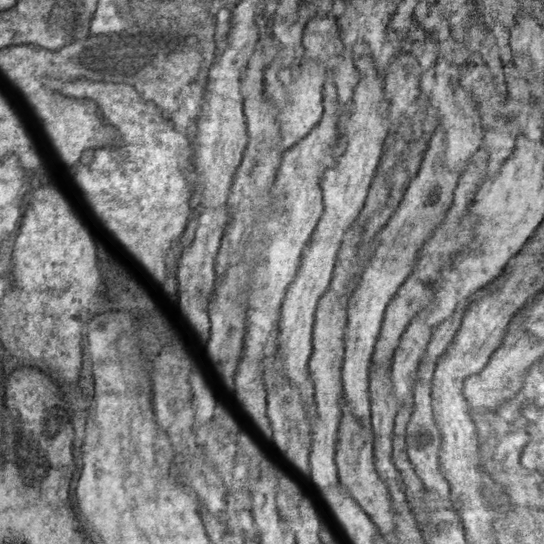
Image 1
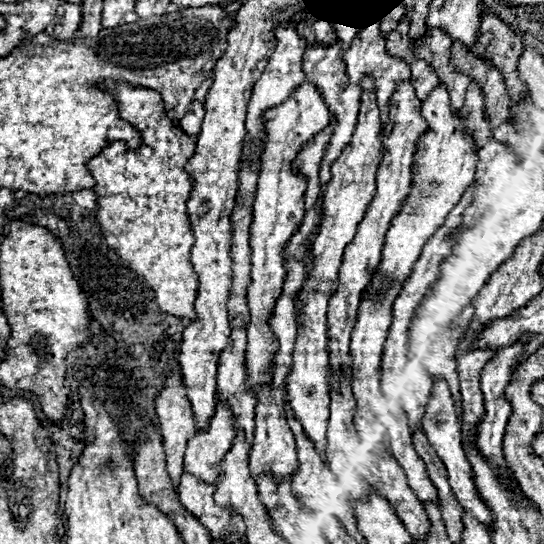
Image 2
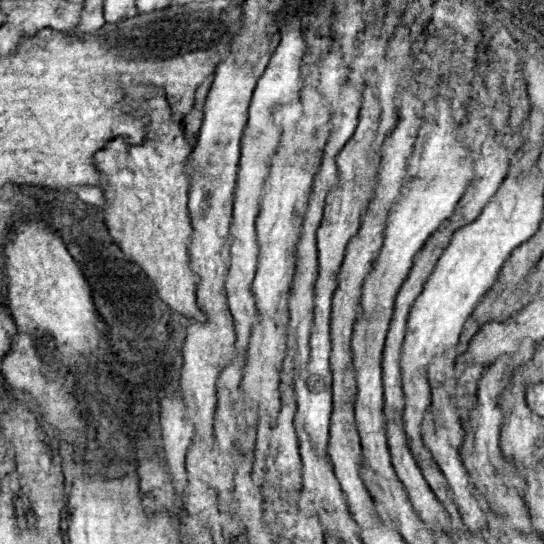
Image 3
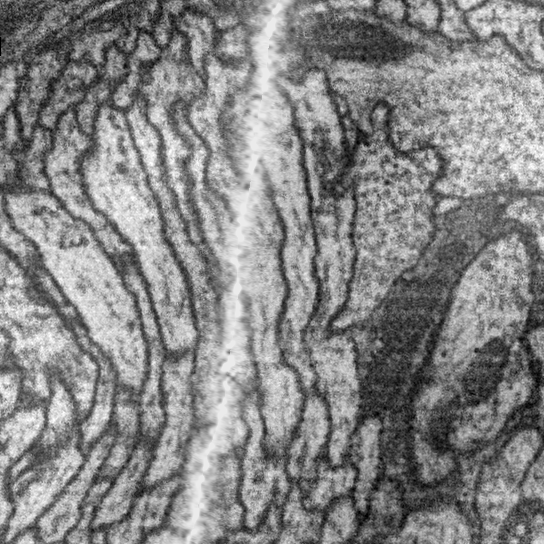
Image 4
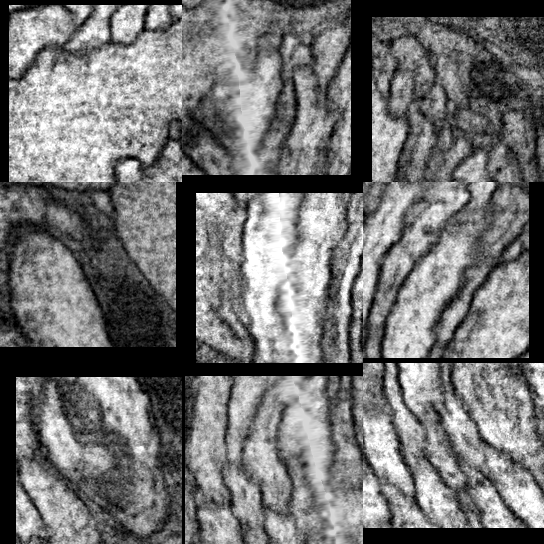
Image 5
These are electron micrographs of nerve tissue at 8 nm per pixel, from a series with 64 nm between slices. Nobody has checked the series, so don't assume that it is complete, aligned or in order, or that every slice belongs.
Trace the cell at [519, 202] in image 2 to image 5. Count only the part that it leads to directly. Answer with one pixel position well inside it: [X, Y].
[409, 337]

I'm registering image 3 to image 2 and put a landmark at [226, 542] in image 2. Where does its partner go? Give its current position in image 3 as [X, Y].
[229, 536]

